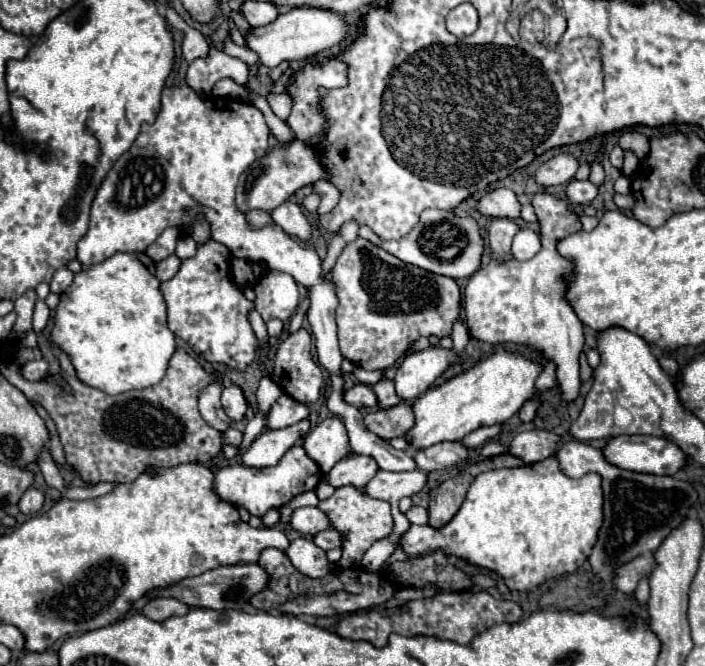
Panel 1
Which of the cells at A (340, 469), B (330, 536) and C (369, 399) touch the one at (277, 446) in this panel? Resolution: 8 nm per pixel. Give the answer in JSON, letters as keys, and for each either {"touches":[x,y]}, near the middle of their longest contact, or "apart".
{"A":"apart","B":"apart","C":"apart"}

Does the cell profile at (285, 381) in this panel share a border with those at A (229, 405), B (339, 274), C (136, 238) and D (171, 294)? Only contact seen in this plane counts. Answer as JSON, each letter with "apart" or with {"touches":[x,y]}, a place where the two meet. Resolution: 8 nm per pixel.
{"A":"apart","B":"apart","C":{"touches":[320,366]},"D":"apart"}

